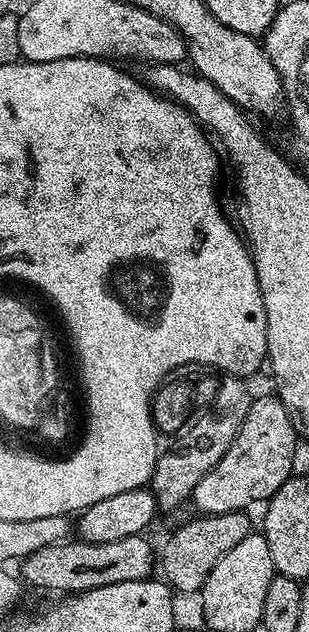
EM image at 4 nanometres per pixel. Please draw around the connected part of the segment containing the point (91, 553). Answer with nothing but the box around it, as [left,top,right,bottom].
[19,535,155,594]

